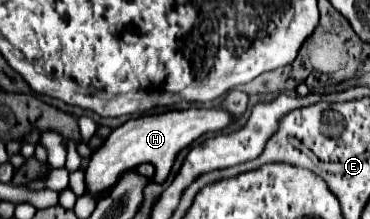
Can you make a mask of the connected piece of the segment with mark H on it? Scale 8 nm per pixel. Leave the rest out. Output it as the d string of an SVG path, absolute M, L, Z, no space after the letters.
M187 109L187 111L167 111L161 115L149 115L139 119L129 119L121 127L113 129L105 143L91 155L89 167L85 171L87 193L99 195L117 183L117 177L141 163L151 163L155 167L155 181L163 183L171 171L171 165L181 149L191 145L203 133L225 129L233 117L223 109Z

